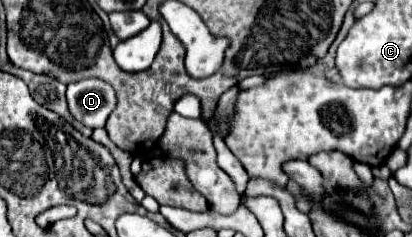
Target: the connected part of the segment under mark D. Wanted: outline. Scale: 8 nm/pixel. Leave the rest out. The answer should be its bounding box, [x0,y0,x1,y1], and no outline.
[67,78,117,128]

